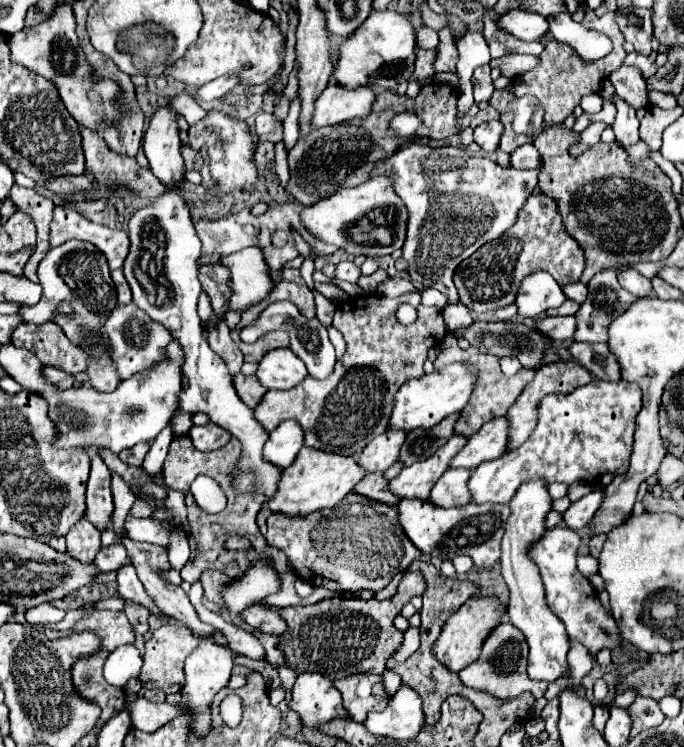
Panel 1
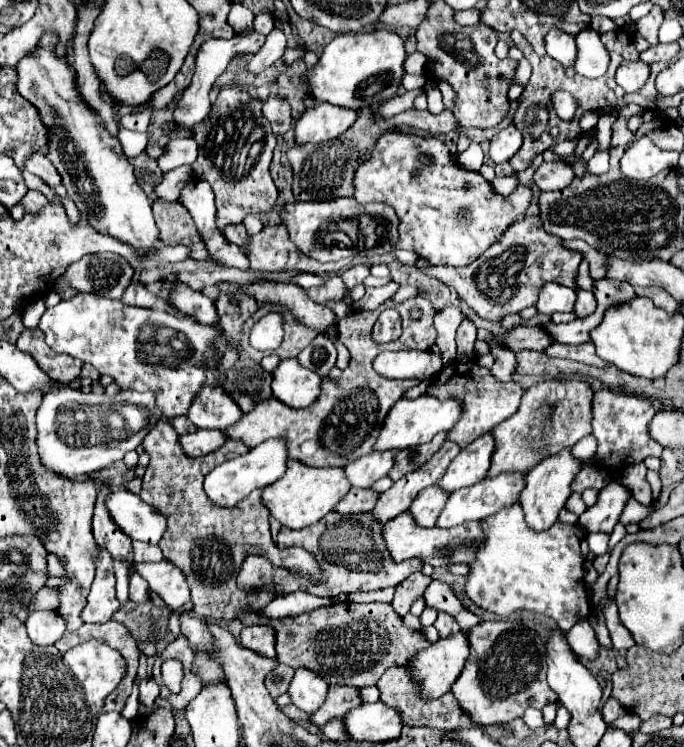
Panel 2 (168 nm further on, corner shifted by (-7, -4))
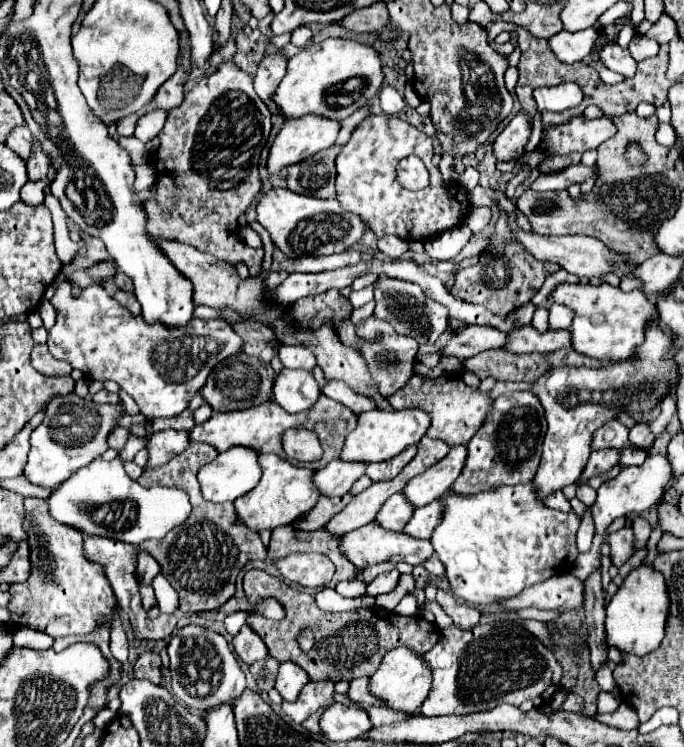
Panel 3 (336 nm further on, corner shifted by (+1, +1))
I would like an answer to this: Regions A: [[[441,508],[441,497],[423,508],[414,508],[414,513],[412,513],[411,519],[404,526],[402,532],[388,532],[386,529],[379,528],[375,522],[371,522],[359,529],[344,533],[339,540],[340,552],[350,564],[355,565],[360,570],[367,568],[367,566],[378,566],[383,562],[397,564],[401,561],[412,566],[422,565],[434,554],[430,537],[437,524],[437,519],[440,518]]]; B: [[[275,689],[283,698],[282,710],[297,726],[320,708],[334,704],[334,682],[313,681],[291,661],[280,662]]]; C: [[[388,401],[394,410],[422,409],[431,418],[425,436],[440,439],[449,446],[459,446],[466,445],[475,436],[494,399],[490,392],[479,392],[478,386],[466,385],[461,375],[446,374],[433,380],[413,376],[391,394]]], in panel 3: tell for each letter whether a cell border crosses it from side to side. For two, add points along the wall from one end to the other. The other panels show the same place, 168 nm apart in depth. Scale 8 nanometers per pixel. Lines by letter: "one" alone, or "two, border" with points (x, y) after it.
A: two, border (401, 532), (416, 539), (429, 540)
B: two, border (310, 680), (300, 689), (294, 700), (283, 700)
C: one

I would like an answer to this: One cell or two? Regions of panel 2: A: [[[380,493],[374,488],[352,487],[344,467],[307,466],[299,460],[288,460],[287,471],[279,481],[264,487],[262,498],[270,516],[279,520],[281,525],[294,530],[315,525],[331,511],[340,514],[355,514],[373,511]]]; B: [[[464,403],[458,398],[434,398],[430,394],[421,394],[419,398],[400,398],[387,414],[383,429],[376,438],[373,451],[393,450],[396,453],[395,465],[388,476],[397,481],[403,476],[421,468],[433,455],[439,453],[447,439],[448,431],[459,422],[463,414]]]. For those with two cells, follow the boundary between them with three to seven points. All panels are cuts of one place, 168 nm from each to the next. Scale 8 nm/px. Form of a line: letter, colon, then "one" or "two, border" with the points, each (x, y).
A: two, border (351, 486), (337, 503), (334, 510)
B: two, border (447, 431), (441, 430), (429, 441), (405, 447), (396, 453)

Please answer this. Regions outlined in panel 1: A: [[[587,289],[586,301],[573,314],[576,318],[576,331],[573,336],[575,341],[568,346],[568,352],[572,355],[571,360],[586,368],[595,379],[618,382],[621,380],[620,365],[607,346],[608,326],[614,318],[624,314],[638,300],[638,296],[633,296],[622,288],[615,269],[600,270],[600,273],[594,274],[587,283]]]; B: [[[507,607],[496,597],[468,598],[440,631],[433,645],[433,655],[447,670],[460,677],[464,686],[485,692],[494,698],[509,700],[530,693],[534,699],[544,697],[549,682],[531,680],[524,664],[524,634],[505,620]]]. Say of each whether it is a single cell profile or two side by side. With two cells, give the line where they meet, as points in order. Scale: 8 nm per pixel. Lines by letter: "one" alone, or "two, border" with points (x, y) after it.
A: two, border (574, 341), (590, 342), (606, 343)
B: two, border (504, 620), (486, 636), (481, 645), (479, 655), (457, 675)

